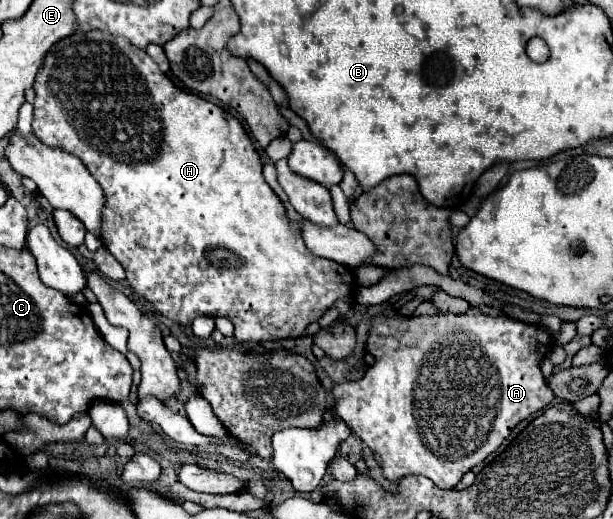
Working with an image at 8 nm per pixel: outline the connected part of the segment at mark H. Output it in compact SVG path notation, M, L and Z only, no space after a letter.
M92 29L88 33L76 31L68 39L64 37L62 41L52 45L52 49L46 53L46 59L34 81L34 91L36 91L36 101L34 101L32 131L46 145L54 145L76 155L92 173L92 177L100 183L106 199L102 209L104 229L100 233L100 239L104 247L108 247L108 251L124 265L126 279L130 281L130 285L142 297L154 303L154 307L162 315L180 321L180 325L190 325L200 315L228 317L234 323L234 337L238 341L296 339L306 335L306 327L312 321L320 319L334 305L336 299L352 297L354 275L350 273L350 269L308 251L308 247L300 237L298 227L290 225L282 201L264 181L260 155L250 143L244 125L232 113L224 113L224 109L220 109L218 105L176 87L164 73L160 73L158 65L152 61L152 57L148 57L144 49L136 49L134 45L128 49L128 41L124 37L112 37L112 33L104 33L100 29Z

